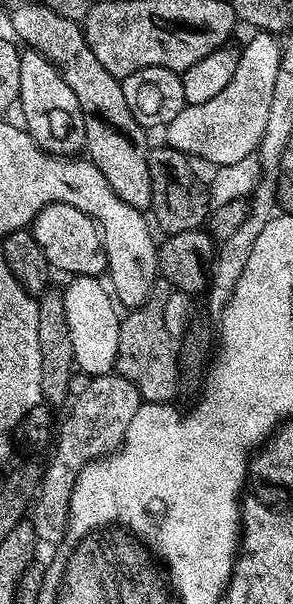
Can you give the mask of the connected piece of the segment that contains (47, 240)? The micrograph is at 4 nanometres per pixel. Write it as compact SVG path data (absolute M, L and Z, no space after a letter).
M45 205L35 219L32 232L36 243L40 243L40 251L48 259L48 263L58 272L67 275L82 274L98 277L107 272L106 252L103 249L103 236L100 226L94 218L89 217L71 205Z

